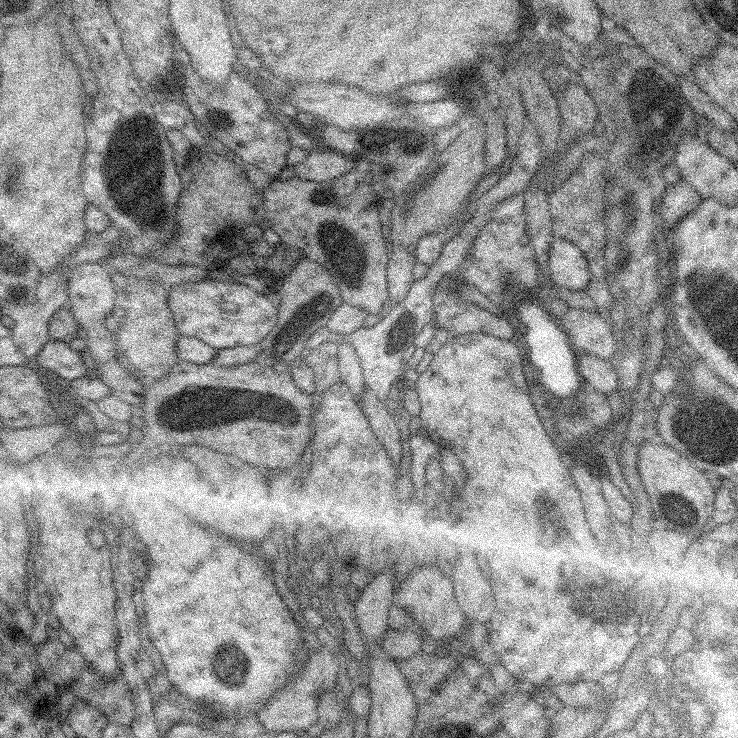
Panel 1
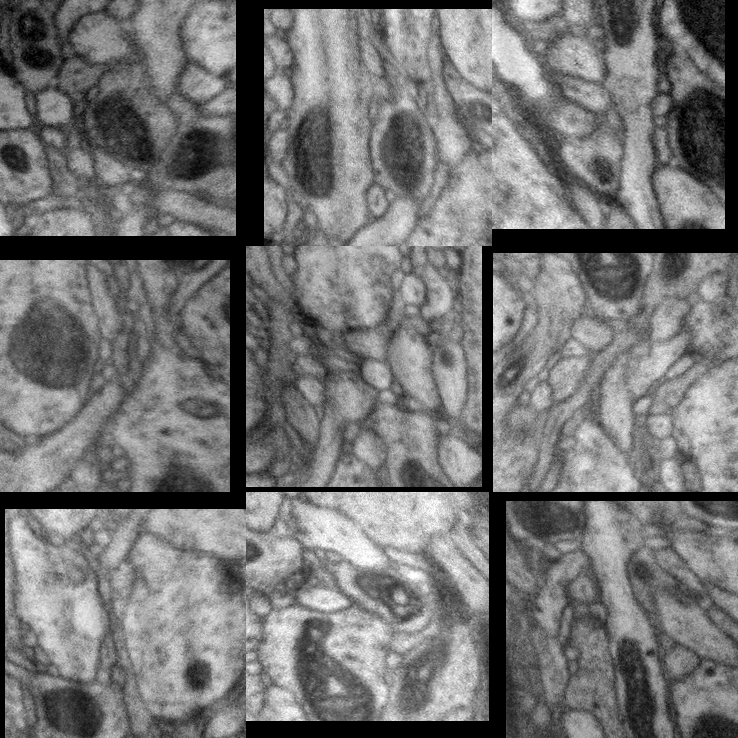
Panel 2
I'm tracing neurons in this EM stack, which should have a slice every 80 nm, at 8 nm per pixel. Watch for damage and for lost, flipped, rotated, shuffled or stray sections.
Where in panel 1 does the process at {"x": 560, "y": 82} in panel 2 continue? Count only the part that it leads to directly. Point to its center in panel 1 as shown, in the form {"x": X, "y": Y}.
{"x": 600, "y": 374}

